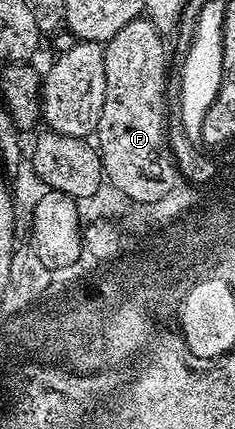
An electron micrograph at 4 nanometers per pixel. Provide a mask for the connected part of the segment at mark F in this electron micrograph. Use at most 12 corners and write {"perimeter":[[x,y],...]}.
{"perimeter":[[146,18],[103,45],[99,157],[139,200],[171,187],[169,48]]}

